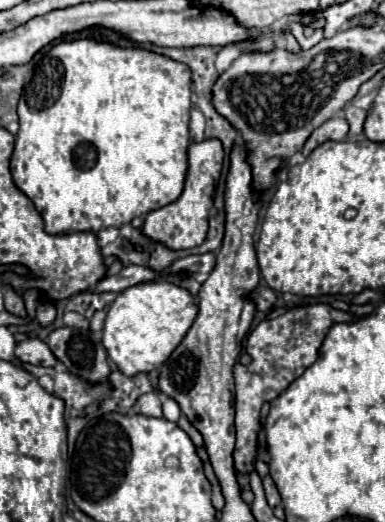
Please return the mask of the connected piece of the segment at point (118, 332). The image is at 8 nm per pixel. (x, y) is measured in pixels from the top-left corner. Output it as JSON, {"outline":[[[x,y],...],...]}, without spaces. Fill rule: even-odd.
{"outline":[[[145,282],[123,290],[109,306],[103,326],[103,346],[115,368],[127,376],[159,370],[171,350],[183,340],[197,314],[197,300],[173,282]]]}

